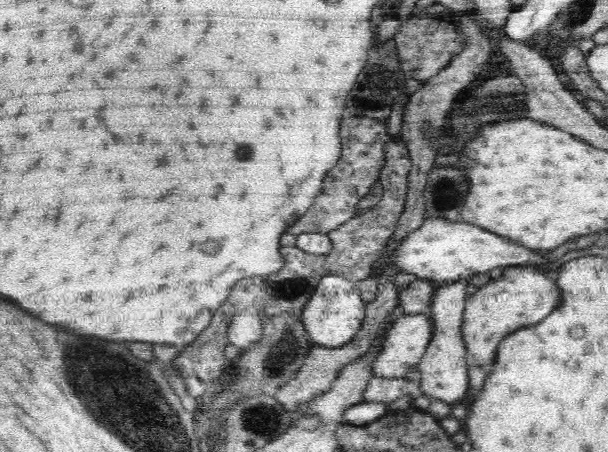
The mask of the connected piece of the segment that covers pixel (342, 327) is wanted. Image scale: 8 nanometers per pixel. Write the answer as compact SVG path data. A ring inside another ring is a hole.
M327 275L319 280L299 316L312 344L339 347L357 336L365 319L366 305L355 281L341 275Z

